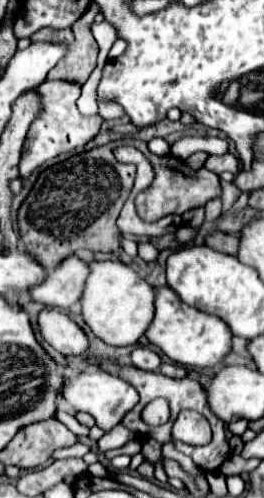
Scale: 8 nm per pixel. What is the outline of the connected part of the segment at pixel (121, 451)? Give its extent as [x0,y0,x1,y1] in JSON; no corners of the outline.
[105,441,141,459]

